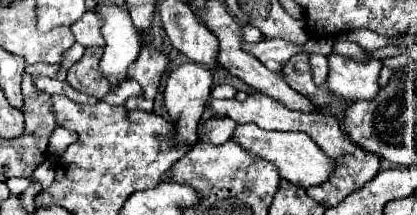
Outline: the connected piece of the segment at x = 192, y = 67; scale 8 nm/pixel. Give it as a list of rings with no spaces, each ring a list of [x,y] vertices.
[[[182,63],[180,67],[170,71],[166,91],[164,91],[164,105],[174,121],[176,127],[176,143],[196,143],[198,141],[198,123],[204,113],[206,101],[212,89],[212,71],[196,65],[196,63]]]

